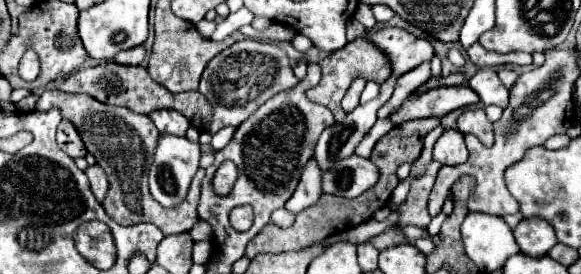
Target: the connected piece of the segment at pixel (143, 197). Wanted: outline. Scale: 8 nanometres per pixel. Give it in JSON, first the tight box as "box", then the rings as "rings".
{"box":[36,89,205,235],"rings":[[[48,89],[40,95],[36,109],[48,111],[52,107],[60,109],[62,119],[68,119],[76,125],[88,153],[96,157],[96,163],[108,175],[110,189],[106,193],[106,201],[102,203],[102,207],[114,221],[118,221],[124,227],[130,227],[136,223],[152,223],[152,225],[158,225],[158,229],[162,229],[164,235],[184,233],[192,229],[192,225],[198,221],[196,205],[200,199],[200,185],[205,177],[205,170],[202,168],[197,170],[188,189],[188,197],[180,205],[172,209],[160,207],[160,203],[154,201],[154,197],[148,191],[148,167],[154,157],[156,139],[160,135],[148,115],[138,115],[126,107],[112,107],[88,95],[72,95],[72,93]]]}

